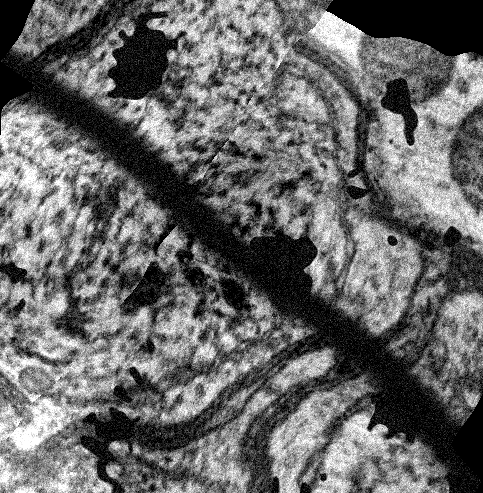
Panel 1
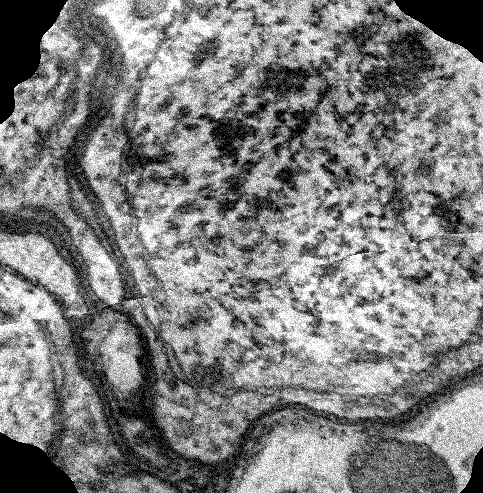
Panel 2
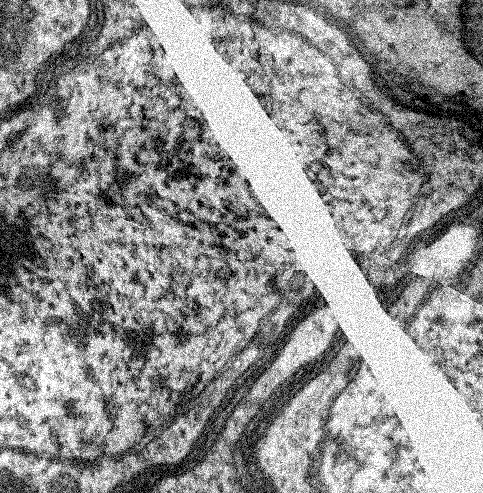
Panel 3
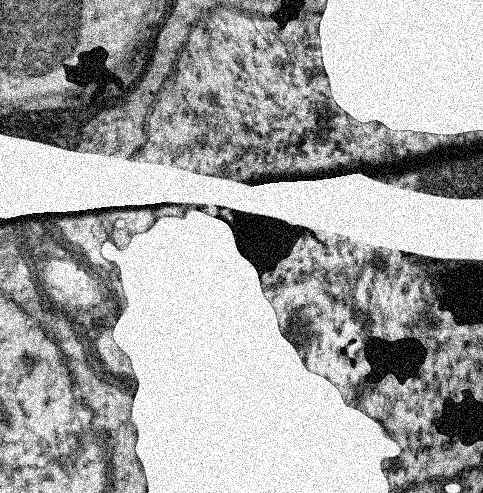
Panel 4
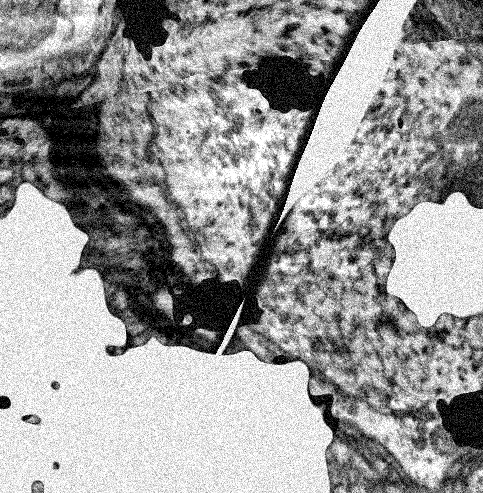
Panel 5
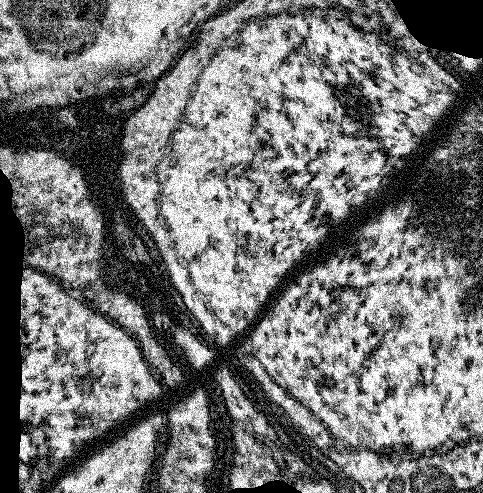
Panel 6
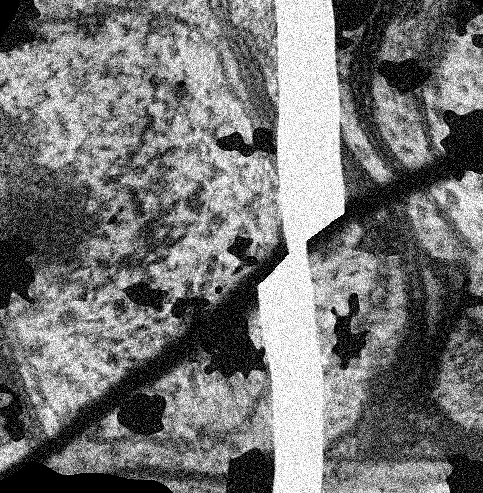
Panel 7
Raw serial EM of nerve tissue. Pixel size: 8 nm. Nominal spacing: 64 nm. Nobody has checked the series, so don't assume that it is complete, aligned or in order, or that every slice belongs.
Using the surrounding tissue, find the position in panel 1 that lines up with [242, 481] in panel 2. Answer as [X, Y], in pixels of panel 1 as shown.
[437, 212]

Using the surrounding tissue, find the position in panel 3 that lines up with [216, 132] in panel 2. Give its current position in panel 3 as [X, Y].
[136, 361]

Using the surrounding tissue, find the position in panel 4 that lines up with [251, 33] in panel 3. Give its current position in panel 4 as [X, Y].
[270, 28]

